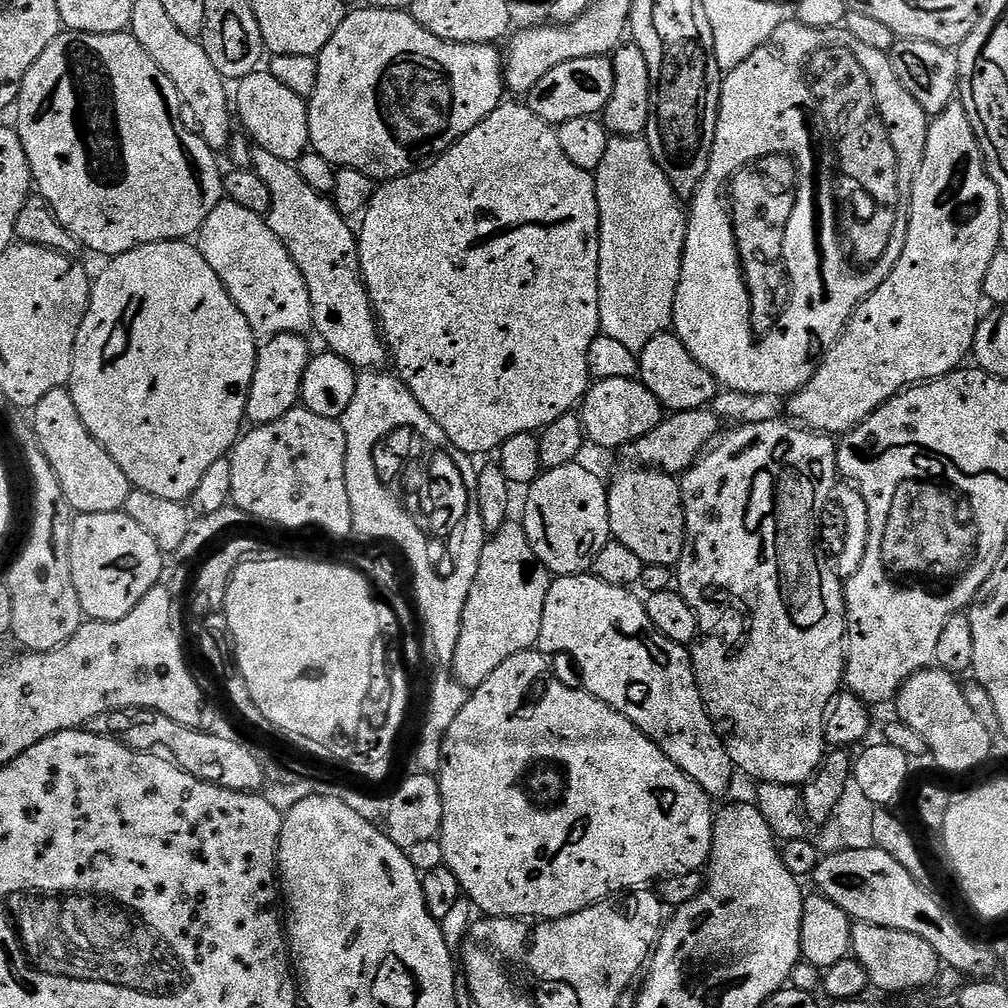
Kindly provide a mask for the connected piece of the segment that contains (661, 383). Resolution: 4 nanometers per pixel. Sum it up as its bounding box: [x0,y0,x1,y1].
[639,331,718,413]

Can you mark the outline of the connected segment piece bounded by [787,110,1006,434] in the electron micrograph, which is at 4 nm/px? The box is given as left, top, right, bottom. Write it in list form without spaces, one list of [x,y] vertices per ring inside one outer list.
[[[949,110],[941,116],[935,117],[929,123],[928,137],[926,138],[926,146],[922,149],[922,156],[924,156],[924,161],[920,164],[920,173],[917,174],[916,185],[912,188],[912,212],[910,211],[908,216],[908,230],[904,234],[904,249],[894,266],[894,270],[885,278],[882,286],[878,286],[878,290],[870,293],[856,307],[855,312],[848,319],[848,324],[844,327],[844,335],[824,355],[824,359],[820,361],[820,367],[817,368],[814,378],[810,378],[810,382],[806,382],[806,386],[802,386],[802,390],[795,392],[787,401],[789,410],[797,416],[795,419],[803,427],[811,431],[825,434],[837,434],[836,432],[847,434],[863,422],[867,416],[877,412],[888,400],[893,400],[895,396],[899,396],[905,388],[922,384],[929,380],[936,380],[940,376],[948,375],[949,372],[957,371],[969,359],[970,353],[973,351],[976,328],[982,319],[980,302],[982,303],[984,295],[983,282],[990,267],[990,262],[993,261],[996,252],[1002,248],[1000,231],[1004,228],[1006,212],[1005,209],[1000,207],[998,186],[993,182],[991,176],[988,175],[988,165],[984,162],[984,154],[980,150],[980,143],[976,141],[972,123],[965,112],[962,110]]]

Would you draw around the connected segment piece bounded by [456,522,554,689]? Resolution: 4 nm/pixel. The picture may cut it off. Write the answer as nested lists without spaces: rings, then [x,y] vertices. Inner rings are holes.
[[[523,523],[503,524],[485,539],[482,558],[478,562],[478,574],[474,574],[470,588],[471,600],[465,613],[464,633],[456,657],[457,672],[468,687],[474,689],[482,686],[482,682],[486,682],[486,678],[490,678],[490,674],[494,674],[494,670],[506,662],[506,658],[514,658],[514,654],[536,648],[536,639],[542,630],[542,610],[546,606],[546,594],[553,579],[548,567],[541,564],[534,554]]]

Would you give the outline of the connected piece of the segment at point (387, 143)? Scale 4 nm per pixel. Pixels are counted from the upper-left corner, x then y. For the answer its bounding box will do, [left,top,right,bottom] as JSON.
[307,6,506,182]

